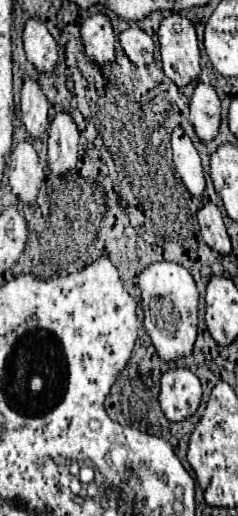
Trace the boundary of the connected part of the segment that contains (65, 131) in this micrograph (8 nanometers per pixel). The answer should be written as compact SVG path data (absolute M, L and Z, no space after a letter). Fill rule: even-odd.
M62 112L52 120L50 130L48 130L48 168L50 168L50 172L54 176L66 176L76 168L76 162L78 162L78 156L76 156L78 138L80 138L80 132L78 132L78 128L76 128L70 114Z

